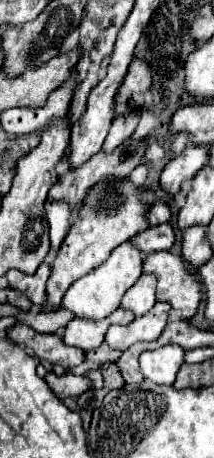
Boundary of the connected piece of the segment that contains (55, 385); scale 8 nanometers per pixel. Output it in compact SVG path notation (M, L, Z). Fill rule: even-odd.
M48 372L46 382L52 388L52 392L62 400L68 398L68 396L78 398L80 394L84 394L86 390L92 388L92 384L86 376L76 376L76 374L70 374L70 372L66 372L64 376L56 376L54 372Z

